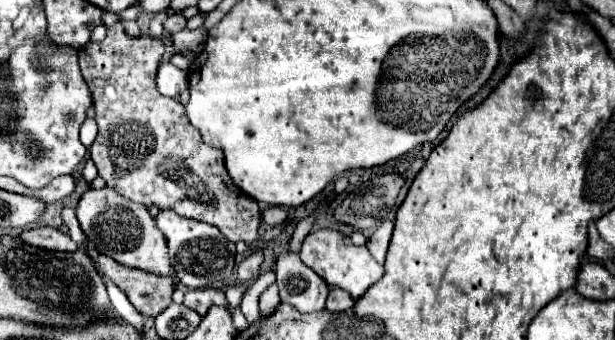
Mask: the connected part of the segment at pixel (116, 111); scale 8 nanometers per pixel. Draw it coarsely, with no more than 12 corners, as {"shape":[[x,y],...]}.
{"shape":[[118,22],[80,50],[106,186],[252,244],[258,202],[184,106],[164,42]]}

